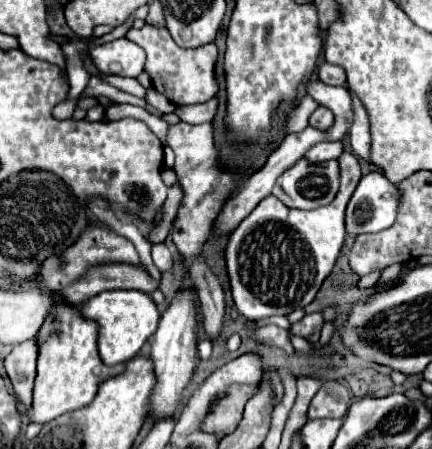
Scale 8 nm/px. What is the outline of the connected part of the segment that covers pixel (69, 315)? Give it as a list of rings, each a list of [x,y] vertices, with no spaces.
[[[49,290],[49,294],[53,298],[53,304],[37,334],[39,354],[31,406],[31,420],[39,424],[47,424],[65,412],[87,406],[105,380],[125,370],[125,364],[105,366],[101,362],[97,347],[99,324],[81,314],[81,304],[69,304],[53,290]]]

